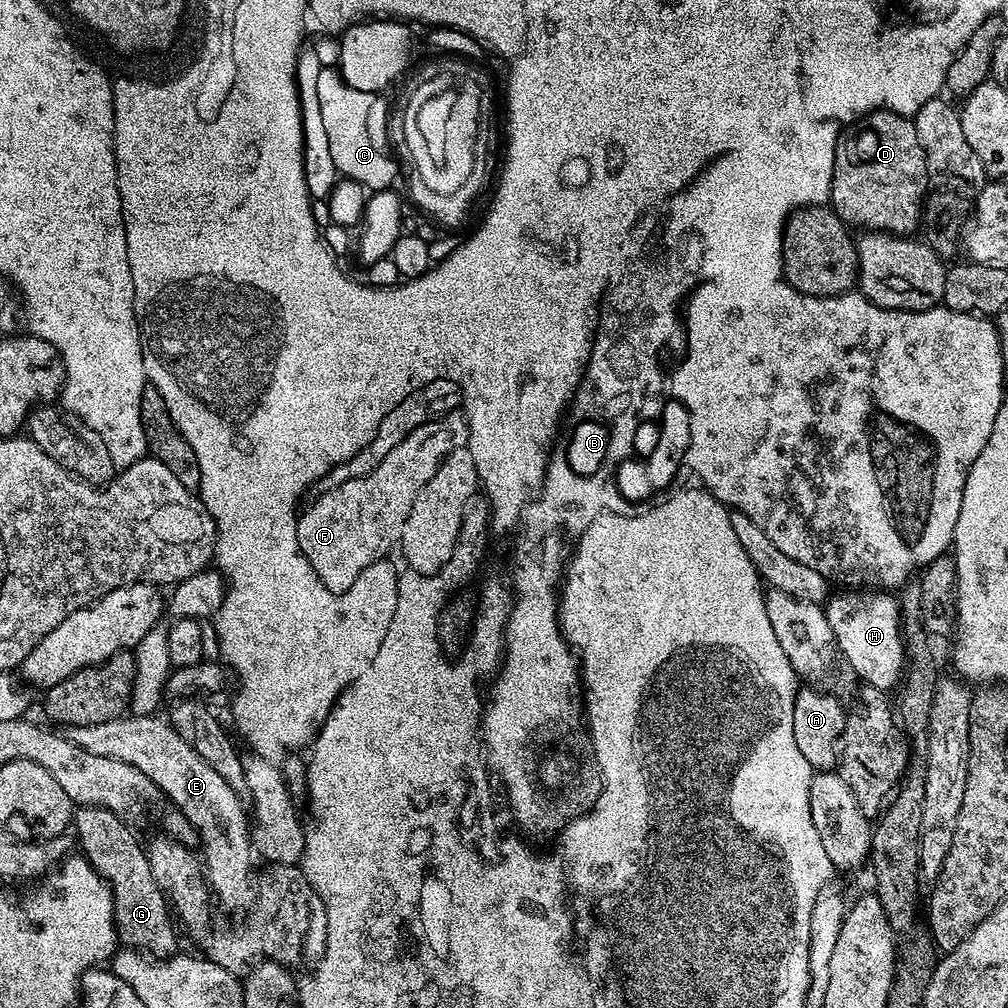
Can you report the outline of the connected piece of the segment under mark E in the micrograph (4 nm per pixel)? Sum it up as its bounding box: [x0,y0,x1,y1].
[66,714,257,912]

